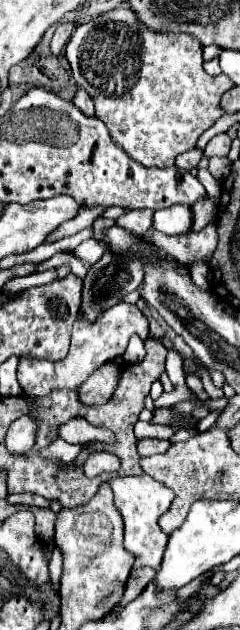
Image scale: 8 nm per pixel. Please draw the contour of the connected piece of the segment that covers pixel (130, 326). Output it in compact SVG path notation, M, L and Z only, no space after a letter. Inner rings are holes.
M118 302L116 306L100 312L100 320L96 320L96 324L88 324L88 320L84 320L84 316L78 316L74 322L72 344L70 344L68 356L60 362L28 357L20 358L17 371L19 384L30 398L44 398L50 392L62 390L62 388L76 390L102 364L114 360L116 356L122 356L122 352L126 350L128 338L132 334L138 334L142 340L148 338L148 320L134 304Z

